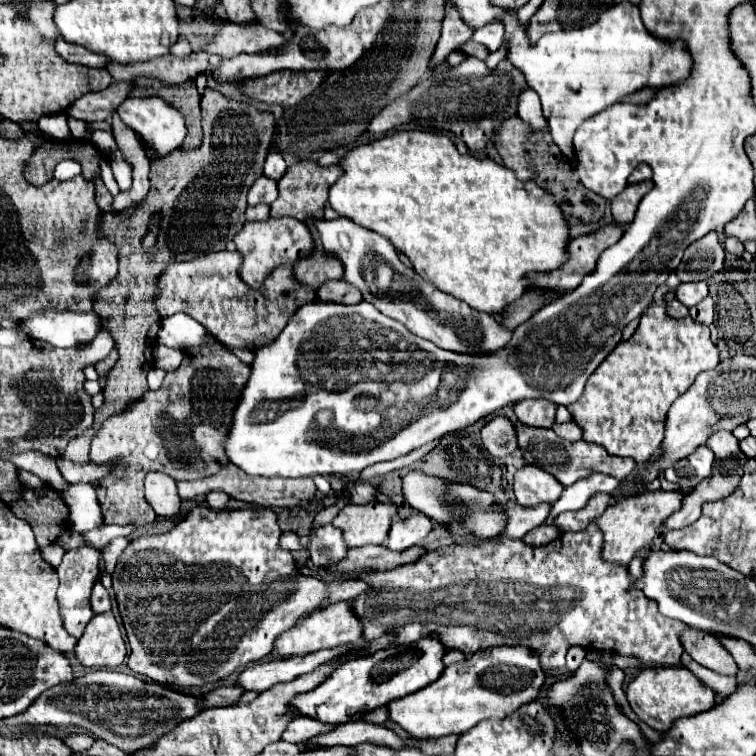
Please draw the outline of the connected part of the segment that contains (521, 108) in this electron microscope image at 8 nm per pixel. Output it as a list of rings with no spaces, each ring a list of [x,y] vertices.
[[[528,88],[522,92],[520,96],[520,104],[518,104],[518,116],[528,122],[528,126],[536,126],[540,130],[544,130],[548,124],[546,124],[546,118],[542,114],[542,106],[540,106],[540,98],[538,94]]]

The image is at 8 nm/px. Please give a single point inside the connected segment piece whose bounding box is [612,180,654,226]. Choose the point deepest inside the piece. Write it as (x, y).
(624, 206)

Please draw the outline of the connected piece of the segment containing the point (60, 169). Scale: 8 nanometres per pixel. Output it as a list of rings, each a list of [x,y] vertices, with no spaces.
[[[62,160],[58,166],[56,166],[56,172],[54,172],[54,180],[62,182],[62,180],[72,180],[74,176],[80,174],[80,164],[74,162],[74,160]]]

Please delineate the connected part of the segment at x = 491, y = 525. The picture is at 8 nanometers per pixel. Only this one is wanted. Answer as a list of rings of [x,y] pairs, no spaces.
[[[410,472],[402,480],[402,494],[414,510],[426,514],[432,520],[448,522],[456,542],[460,540],[460,536],[466,536],[466,534],[476,534],[480,538],[492,538],[492,536],[496,536],[504,530],[506,516],[502,514],[500,506],[494,504],[492,494],[482,492],[474,486],[448,484],[448,482],[444,482],[440,478],[434,478],[434,476],[424,476],[420,472]]]

